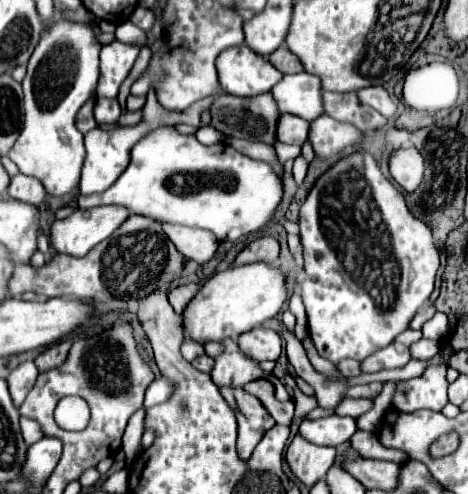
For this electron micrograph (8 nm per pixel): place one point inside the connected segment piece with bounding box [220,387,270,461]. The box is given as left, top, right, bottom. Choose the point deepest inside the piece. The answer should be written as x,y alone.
253,422

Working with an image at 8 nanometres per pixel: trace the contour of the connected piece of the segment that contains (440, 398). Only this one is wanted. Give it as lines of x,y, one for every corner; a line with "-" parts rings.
436,363
428,365
420,377
398,381
392,395
392,405
402,413
414,413
418,409
442,411
448,403
446,369
446,363

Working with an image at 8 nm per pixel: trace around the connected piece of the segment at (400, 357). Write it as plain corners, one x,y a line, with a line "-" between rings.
414,329
402,331
390,345
368,355
360,363
360,369
364,373
374,373
374,371
380,371
380,369
392,369
392,367
406,365
410,361
410,345
414,341
418,341
420,337
422,337
420,331
414,331

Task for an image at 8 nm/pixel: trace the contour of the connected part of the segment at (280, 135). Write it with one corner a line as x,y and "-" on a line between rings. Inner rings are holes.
280,115
278,125
276,125
276,141
280,143
290,143
290,145
300,145
308,139
308,129
306,121
294,115

